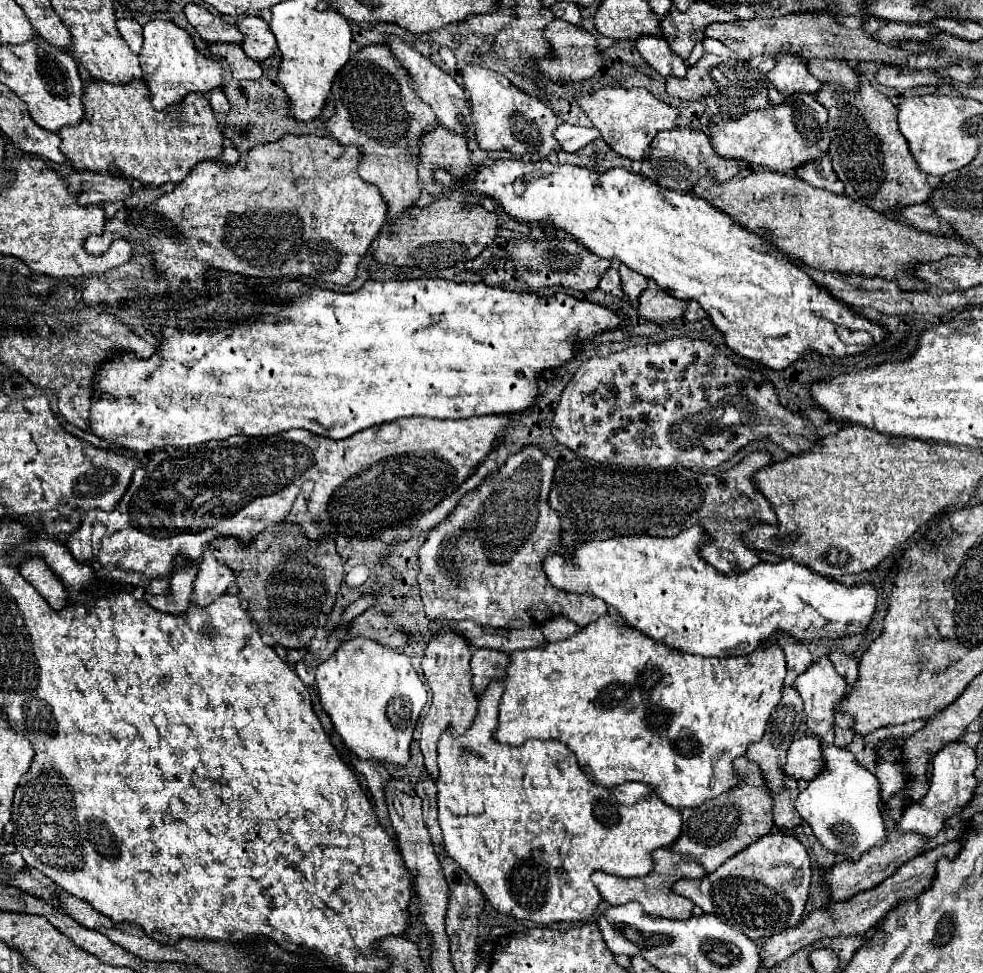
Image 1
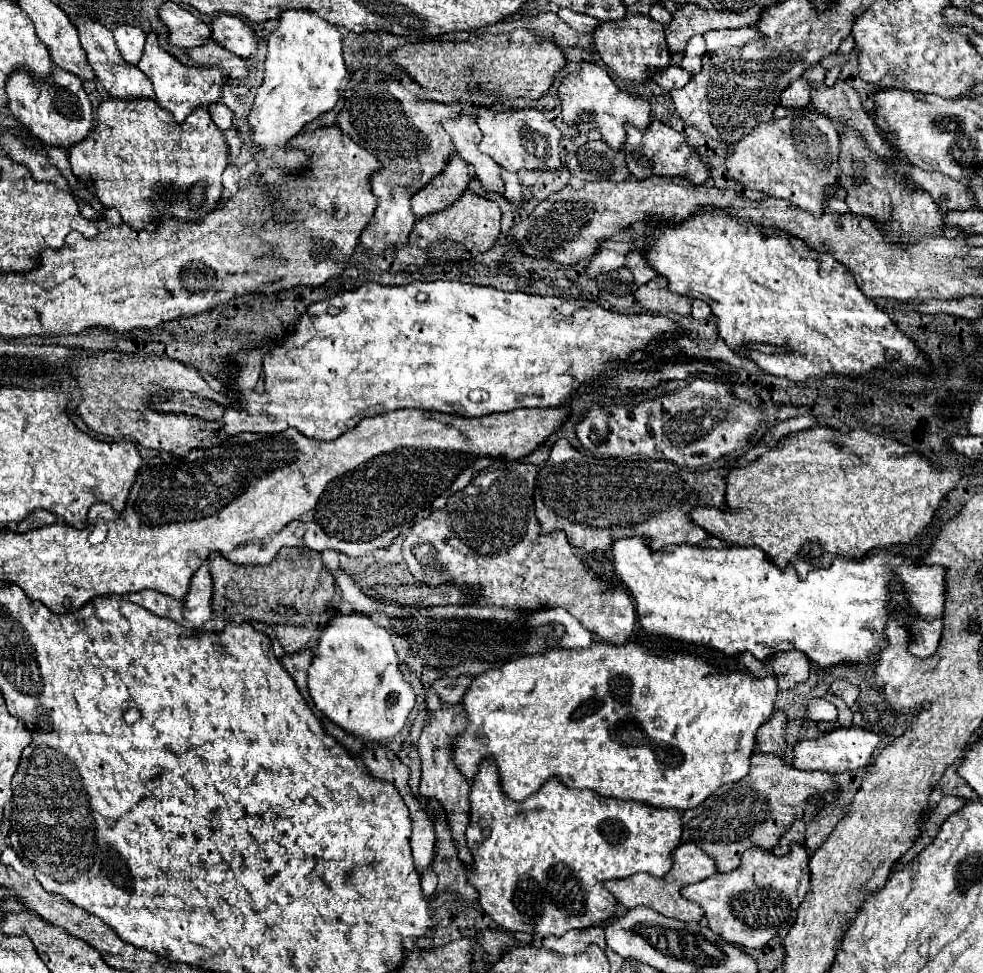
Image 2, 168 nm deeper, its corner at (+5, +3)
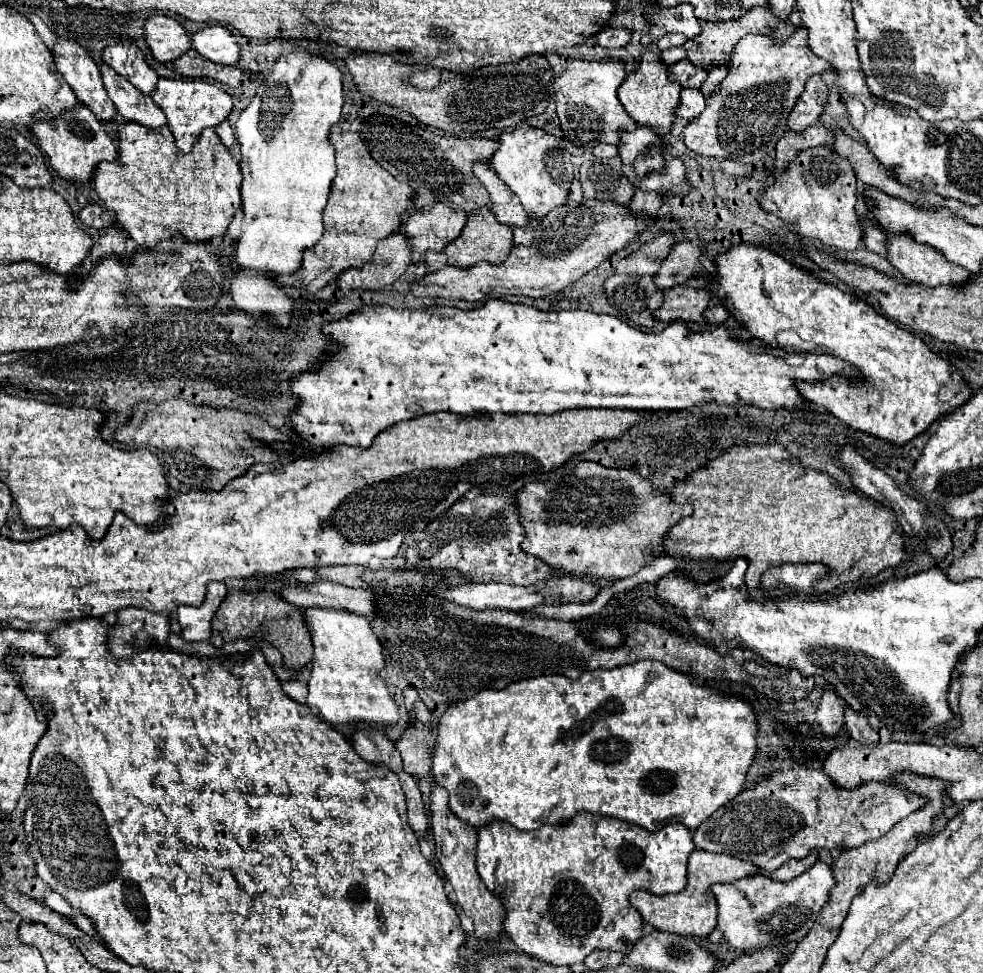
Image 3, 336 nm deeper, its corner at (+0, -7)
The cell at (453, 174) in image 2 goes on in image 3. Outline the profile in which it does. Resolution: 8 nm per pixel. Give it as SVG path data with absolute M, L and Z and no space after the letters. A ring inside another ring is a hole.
M432 204L410 214L404 224L412 248L420 254L426 250L442 250L450 240L458 238L466 224L466 212L452 210L450 206Z

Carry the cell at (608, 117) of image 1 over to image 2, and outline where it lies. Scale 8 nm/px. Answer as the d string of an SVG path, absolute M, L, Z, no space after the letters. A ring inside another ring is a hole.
M581 62L581 68L577 74L567 74L559 84L559 100L561 100L561 116L567 126L577 128L579 132L599 130L603 140L621 150L625 144L625 124L639 126L639 130L645 130L651 122L651 106L645 98L625 94L617 90L615 82L611 80L609 72L595 62Z

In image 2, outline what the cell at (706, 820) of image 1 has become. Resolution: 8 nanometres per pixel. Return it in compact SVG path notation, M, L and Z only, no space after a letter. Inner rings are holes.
M755 754L751 770L743 780L721 786L701 806L683 812L683 842L701 846L701 850L713 856L719 872L731 872L741 864L745 850L753 846L773 850L795 820L815 820L819 810L813 802L815 796L827 802L829 798L837 800L839 792L841 786L833 774L801 772L775 754Z

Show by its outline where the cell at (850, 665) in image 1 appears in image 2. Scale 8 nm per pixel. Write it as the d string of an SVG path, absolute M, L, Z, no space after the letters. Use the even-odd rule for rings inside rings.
M837 680L837 682L833 682L833 686L831 686L831 694L843 698L845 704L847 704L849 708L853 708L853 706L857 704L857 698L859 698L859 688L853 686L853 684L849 684L849 682L845 682L845 680Z

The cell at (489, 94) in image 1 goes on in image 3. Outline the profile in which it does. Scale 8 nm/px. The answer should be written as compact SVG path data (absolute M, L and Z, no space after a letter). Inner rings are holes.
M522 126L514 132L502 132L498 140L500 146L492 154L490 164L496 174L506 182L506 186L520 198L528 214L540 220L546 216L546 212L550 212L550 208L566 204L574 172L570 164L570 152L560 146L558 138L542 128Z

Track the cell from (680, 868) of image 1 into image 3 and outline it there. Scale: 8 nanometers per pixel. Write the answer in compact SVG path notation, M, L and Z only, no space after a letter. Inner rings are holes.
M694 850L688 860L688 884L678 894L662 894L656 896L648 890L634 890L630 894L630 904L640 912L642 920L652 924L656 930L666 932L680 932L680 934L692 934L696 938L708 936L716 928L716 900L710 894L710 884L714 882L732 882L746 876L754 876L756 866L724 854L712 854L706 850Z

